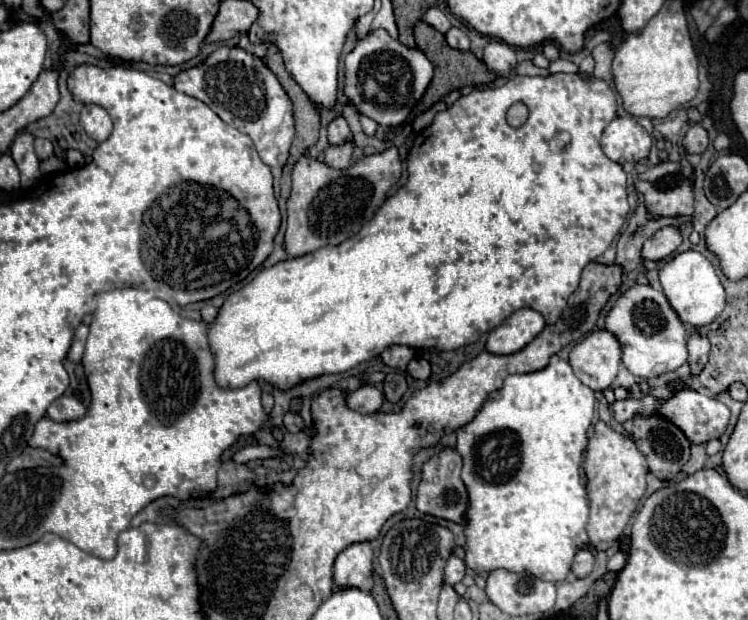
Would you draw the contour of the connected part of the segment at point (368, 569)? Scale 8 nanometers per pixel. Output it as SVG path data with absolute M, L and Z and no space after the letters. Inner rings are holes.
M361 541L361 543L353 543L347 549L343 549L335 559L333 577L339 587L349 585L349 587L359 587L359 589L371 591L373 589L373 549L371 549L371 545L367 541Z

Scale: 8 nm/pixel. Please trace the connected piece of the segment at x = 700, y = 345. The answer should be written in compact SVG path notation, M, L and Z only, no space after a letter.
M693 331L687 339L687 347L689 347L689 365L693 369L693 373L699 373L709 357L709 339L699 335L697 331Z

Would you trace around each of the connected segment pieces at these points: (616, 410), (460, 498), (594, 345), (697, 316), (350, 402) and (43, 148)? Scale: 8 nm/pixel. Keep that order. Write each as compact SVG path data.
M683 389L683 391L679 391L679 393L675 393L675 395L667 397L667 399L659 399L655 395L649 395L649 399L647 397L639 397L639 399L629 397L629 399L623 399L623 401L615 401L611 407L613 407L613 417L619 423L631 421L637 415L641 415L641 417L659 415L659 417L671 421L673 425L677 425L685 433L685 437L691 443L697 443L697 445L707 443L711 439L719 439L725 433L727 423L729 423L729 415L731 415L729 409L721 401L705 397L705 395L701 395L701 393L693 391L693 389Z
M445 447L441 449L437 455L433 455L429 461L423 463L421 467L421 481L417 487L417 509L421 513L429 513L435 515L439 519L447 519L453 521L457 525L465 525L465 515L469 509L469 495L467 495L467 487L461 481L461 467L463 467L463 457L457 453L457 449Z
M607 329L595 331L573 347L569 353L569 363L575 377L583 385L591 387L593 391L603 391L611 387L613 379L617 377L617 367L621 363L621 343Z
M689 249L689 251L677 253L659 271L659 281L671 307L675 309L679 319L687 325L693 325L693 327L707 325L725 309L725 289L721 285L721 279L715 273L715 267L711 265L711 261L699 251Z
M363 385L345 397L349 409L357 413L375 413L383 403L383 393L373 385Z
M35 139L35 153L37 153L39 161L51 157L53 155L53 143L49 139Z

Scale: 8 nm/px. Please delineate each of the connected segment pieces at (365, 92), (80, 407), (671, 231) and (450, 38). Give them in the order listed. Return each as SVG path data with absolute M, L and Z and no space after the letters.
M375 29L345 57L345 95L357 107L361 115L371 117L381 127L397 127L405 121L405 111L423 97L427 85L433 79L433 63L421 49L407 47L397 39L391 39L385 29Z
M61 395L57 401L53 401L47 409L47 415L53 421L71 421L85 415L85 405L73 397L73 395Z
M663 227L659 229L653 237L649 237L643 245L643 257L651 259L651 261L659 261L665 259L667 255L671 255L673 251L677 251L677 247L681 245L681 231L677 227Z
M451 27L447 33L445 33L445 39L447 43L453 47L453 49L469 49L469 37L465 35L465 31L457 29L457 27Z

